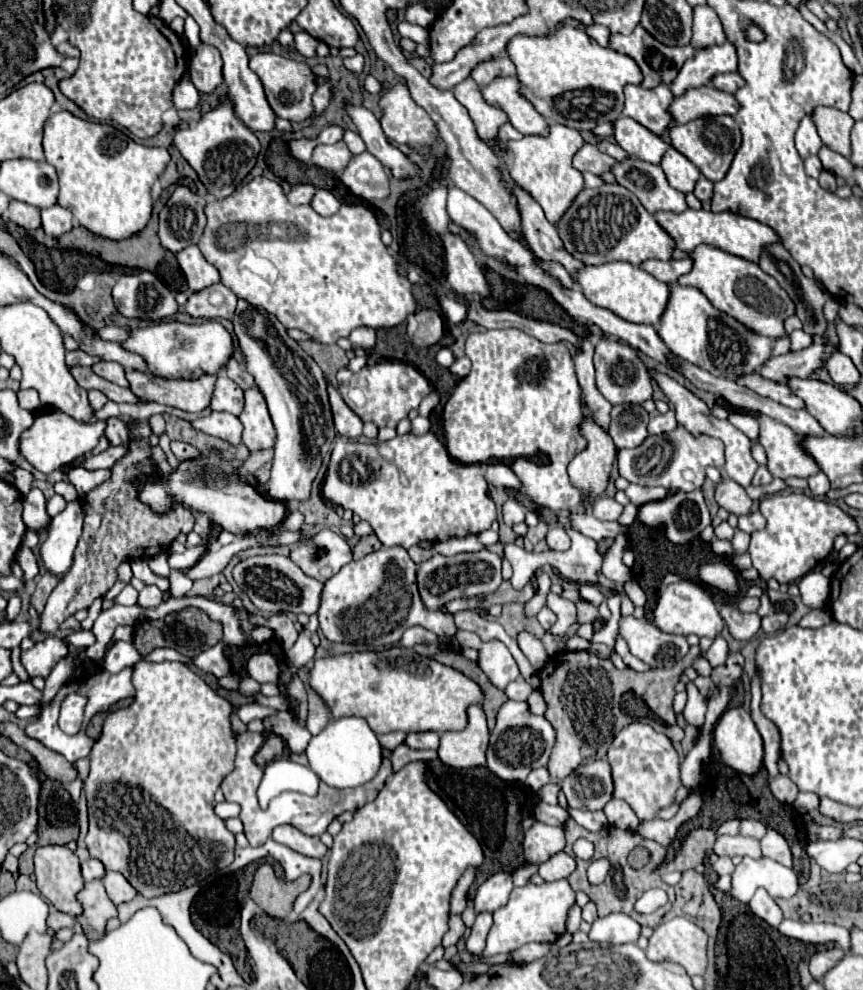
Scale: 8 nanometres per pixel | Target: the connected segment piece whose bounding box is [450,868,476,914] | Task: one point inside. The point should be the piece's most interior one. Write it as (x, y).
(458, 901)

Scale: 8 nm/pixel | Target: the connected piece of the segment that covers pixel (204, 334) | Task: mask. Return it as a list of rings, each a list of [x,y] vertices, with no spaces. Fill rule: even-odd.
[[[162,320],[148,328],[132,330],[130,338],[122,346],[130,352],[140,354],[146,360],[148,370],[162,378],[198,378],[200,374],[216,374],[232,356],[232,338],[216,320],[204,324],[182,324]]]

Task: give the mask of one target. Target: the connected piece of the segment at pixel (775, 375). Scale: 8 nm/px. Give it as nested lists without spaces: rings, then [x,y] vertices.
[[[814,342],[806,350],[788,352],[784,356],[772,356],[762,366],[760,374],[780,384],[786,384],[788,378],[808,378],[830,354],[832,354],[832,346],[824,342]]]

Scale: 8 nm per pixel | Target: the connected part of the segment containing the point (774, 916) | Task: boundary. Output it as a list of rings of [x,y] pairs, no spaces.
[[[758,888],[754,898],[748,902],[750,910],[760,916],[762,920],[766,920],[770,926],[778,926],[782,922],[782,910],[780,906],[776,904],[776,900],[764,890],[764,888]]]

